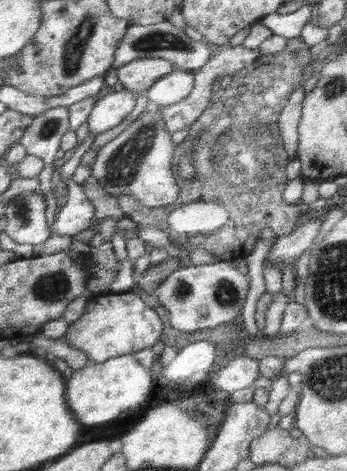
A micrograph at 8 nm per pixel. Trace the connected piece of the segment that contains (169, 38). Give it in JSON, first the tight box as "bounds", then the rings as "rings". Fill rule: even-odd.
{"bounds":[114,21,212,72],"rings":[[[169,21],[151,25],[131,25],[126,31],[127,40],[123,40],[123,44],[118,44],[119,52],[114,54],[115,69],[137,59],[160,58],[171,61],[176,69],[194,72],[205,66],[212,56],[211,43],[204,39],[191,39],[183,29],[176,28]]]}

